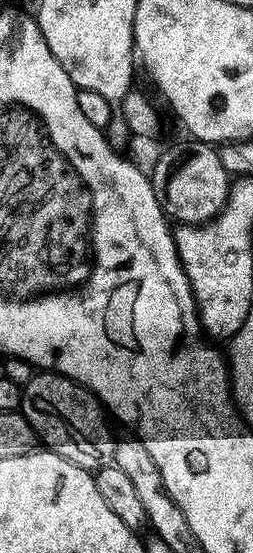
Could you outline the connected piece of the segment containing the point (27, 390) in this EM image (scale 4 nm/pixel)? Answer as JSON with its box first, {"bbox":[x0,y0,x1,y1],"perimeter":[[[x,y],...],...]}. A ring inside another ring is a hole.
{"bbox":[20,370,117,474],"perimeter":[[[47,370],[33,374],[30,382],[23,385],[23,389],[20,411],[24,413],[36,432],[39,443],[47,451],[56,452],[93,474],[115,461],[117,437],[112,436],[108,429],[109,417],[106,409],[93,392],[59,372]]]}

